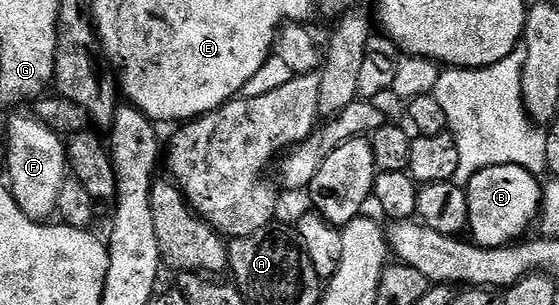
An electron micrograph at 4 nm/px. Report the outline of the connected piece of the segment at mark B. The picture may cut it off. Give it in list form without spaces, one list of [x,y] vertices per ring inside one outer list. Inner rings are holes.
[[[485,167],[469,179],[465,188],[469,207],[467,229],[474,244],[486,249],[510,245],[518,242],[531,224],[534,226],[538,222],[539,210],[543,208],[543,185],[540,178],[525,167]]]

